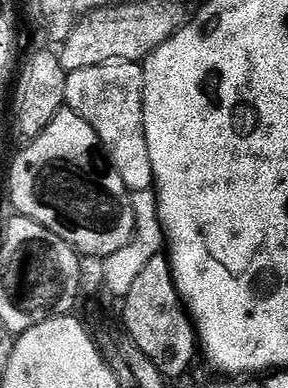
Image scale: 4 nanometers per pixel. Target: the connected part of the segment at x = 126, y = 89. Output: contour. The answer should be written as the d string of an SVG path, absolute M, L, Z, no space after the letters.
M140 62L104 63L91 69L75 69L67 74L65 107L74 111L95 133L101 142L105 158L123 177L130 193L148 191L153 187L151 149L147 149L147 133L143 121L143 85L145 69Z

